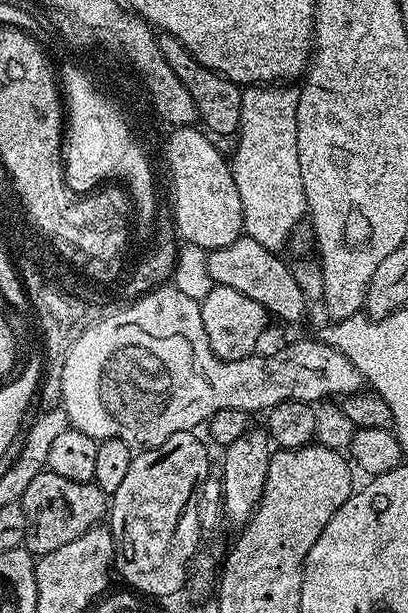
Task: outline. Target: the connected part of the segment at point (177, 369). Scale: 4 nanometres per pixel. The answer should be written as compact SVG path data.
M162 285L155 290L147 292L146 295L126 305L126 315L118 315L118 319L106 319L105 323L102 323L102 327L94 327L94 331L90 331L90 335L80 333L80 337L82 343L78 343L78 347L72 347L74 355L69 355L70 363L64 361L61 410L65 412L69 419L69 426L73 430L99 441L119 439L131 449L147 451L156 445L164 445L164 441L168 441L168 437L172 437L172 433L194 431L198 429L201 423L202 426L209 424L211 417L216 413L220 413L220 409L240 409L247 413L255 413L254 411L266 413L269 412L271 407L280 405L284 401L300 401L301 403L314 405L319 401L327 400L329 397L345 397L357 394L364 385L362 374L348 361L346 355L340 353L334 347L323 343L320 339L315 339L315 341L298 339L295 343L288 344L283 351L274 351L271 355L255 353L236 361L224 361L220 357L216 357L216 353L212 353L212 345L208 345L208 333L204 333L204 321L200 317L199 300L185 296L184 293L178 291L173 285Z

